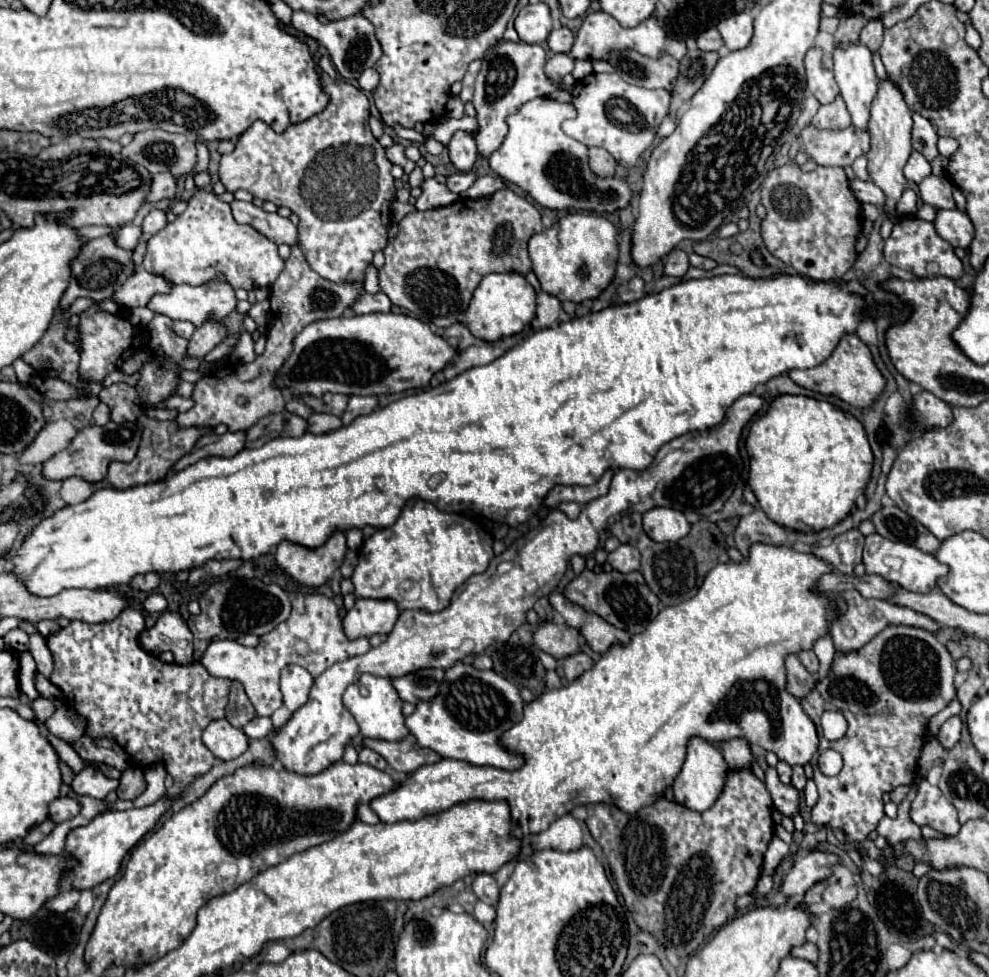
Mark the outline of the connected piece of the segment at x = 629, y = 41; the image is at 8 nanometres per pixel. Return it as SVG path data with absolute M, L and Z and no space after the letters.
M596 11L596 13L590 13L590 15L584 17L584 23L582 23L578 35L576 35L574 47L570 49L568 55L574 57L574 59L596 61L596 59L608 59L612 49L632 49L632 51L638 51L638 53L642 53L650 59L658 59L662 53L670 53L674 59L680 61L686 55L686 41L670 37L666 33L666 29L654 17L648 17L640 25L626 29L612 15L608 15L604 11Z

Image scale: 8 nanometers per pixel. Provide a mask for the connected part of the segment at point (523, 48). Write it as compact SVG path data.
M500 41L490 51L486 51L482 59L482 69L476 77L476 91L474 91L474 107L478 113L478 125L480 131L476 133L478 153L484 157L490 155L490 151L498 149L502 145L502 139L508 133L506 117L514 113L522 103L550 95L558 87L552 85L544 73L546 63L546 51L540 45L528 45L528 43L512 43L512 41Z

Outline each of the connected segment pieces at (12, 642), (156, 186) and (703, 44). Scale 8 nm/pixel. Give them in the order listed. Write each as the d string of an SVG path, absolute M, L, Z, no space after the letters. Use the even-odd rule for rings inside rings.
M12 629L12 631L8 631L4 635L4 641L6 641L6 645L10 645L12 649L16 649L16 651L22 653L28 647L28 633L22 631L22 629Z
M158 173L152 177L152 189L146 201L156 203L162 199L174 199L176 195L176 187L178 187L178 179L172 173Z
M710 27L710 29L706 29L704 33L700 33L696 37L696 45L702 51L720 51L724 43L722 43L722 37L718 35L718 29Z

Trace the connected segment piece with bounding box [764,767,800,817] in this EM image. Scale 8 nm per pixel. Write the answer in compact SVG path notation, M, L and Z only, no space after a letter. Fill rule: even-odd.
M774 767L766 769L766 789L776 805L776 809L780 809L784 815L794 817L800 811L800 795L792 785L784 785L778 779L778 773Z

